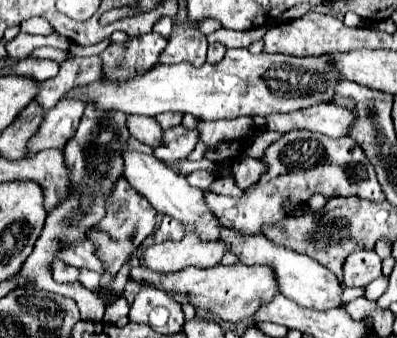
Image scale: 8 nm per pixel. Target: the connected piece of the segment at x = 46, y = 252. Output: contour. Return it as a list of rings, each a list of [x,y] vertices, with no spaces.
[[[96,108],[84,110],[74,140],[70,140],[70,144],[66,144],[64,148],[66,164],[74,180],[74,192],[70,200],[66,200],[66,204],[60,204],[46,218],[46,226],[36,240],[34,252],[28,256],[26,264],[18,272],[20,276],[28,278],[36,288],[60,294],[62,286],[52,280],[48,270],[50,260],[54,258],[54,240],[58,240],[58,236],[66,236],[68,240],[84,240],[86,232],[104,216],[106,196],[110,196],[114,180],[122,178],[122,160],[118,160],[118,148],[122,148],[122,144],[128,144],[128,138],[130,134],[126,132],[126,116],[122,116],[122,112],[96,112]]]

